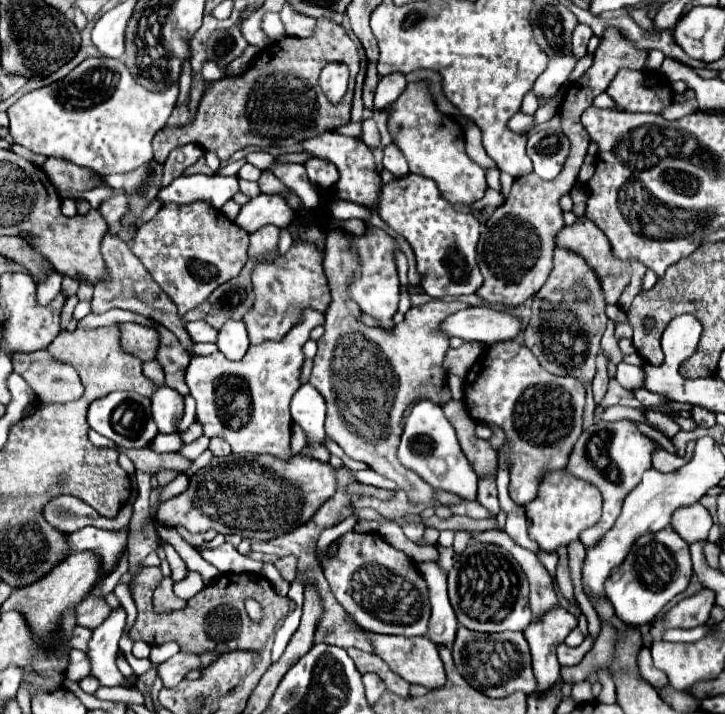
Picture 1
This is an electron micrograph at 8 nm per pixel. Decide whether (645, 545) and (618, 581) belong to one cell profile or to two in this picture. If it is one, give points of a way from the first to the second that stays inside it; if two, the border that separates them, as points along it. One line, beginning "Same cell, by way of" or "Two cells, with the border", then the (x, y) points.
Same cell, by way of (641, 567)

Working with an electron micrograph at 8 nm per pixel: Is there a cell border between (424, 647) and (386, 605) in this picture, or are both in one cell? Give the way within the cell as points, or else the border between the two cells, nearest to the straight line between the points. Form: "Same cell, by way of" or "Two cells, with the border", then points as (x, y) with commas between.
Two cells, with the border (361, 627), (365, 628), (366, 630), (375, 632), (376, 634), (407, 637), (418, 637), (426, 635)

